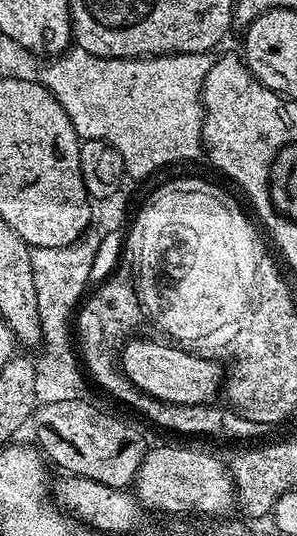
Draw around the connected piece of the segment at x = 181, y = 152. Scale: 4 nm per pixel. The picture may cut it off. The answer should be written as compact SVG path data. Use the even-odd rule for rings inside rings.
M77 48L49 59L40 81L60 100L79 139L104 140L124 156L124 168L131 179L146 178L173 162L190 162L203 157L202 85L212 58L204 54L157 54L154 58L101 58Z

